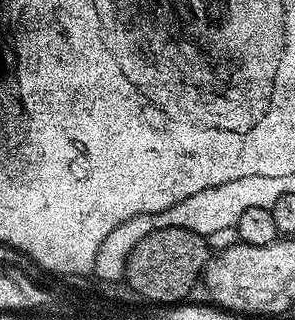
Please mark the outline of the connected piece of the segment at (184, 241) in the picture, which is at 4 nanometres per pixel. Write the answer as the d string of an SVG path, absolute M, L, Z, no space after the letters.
M156 231L155 239L148 235L143 247L136 248L127 263L152 299L177 299L177 295L185 295L185 291L189 291L189 283L193 283L197 267L208 265L211 250L205 243L208 242L195 232Z

